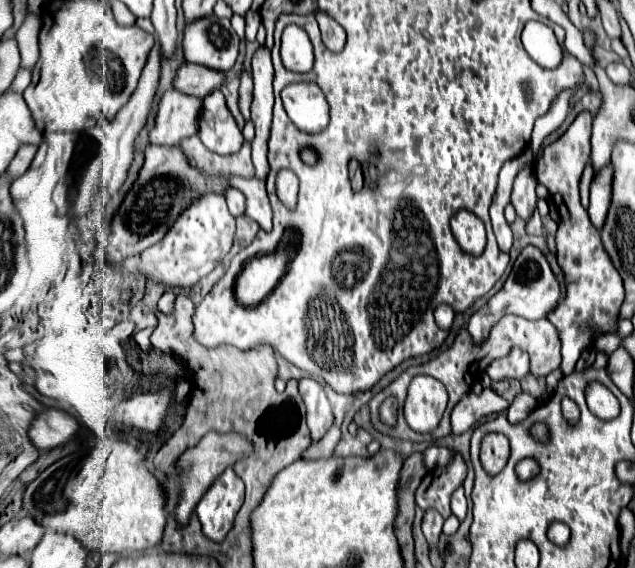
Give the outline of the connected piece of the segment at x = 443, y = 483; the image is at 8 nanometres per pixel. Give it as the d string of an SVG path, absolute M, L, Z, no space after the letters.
M455 454L453 462L437 472L433 472L431 482L427 484L427 488L417 488L415 498L417 498L417 506L421 510L427 508L435 508L443 518L451 516L451 508L449 508L449 498L453 494L453 490L457 486L463 484L467 476L467 466L463 462L463 458L459 454Z

